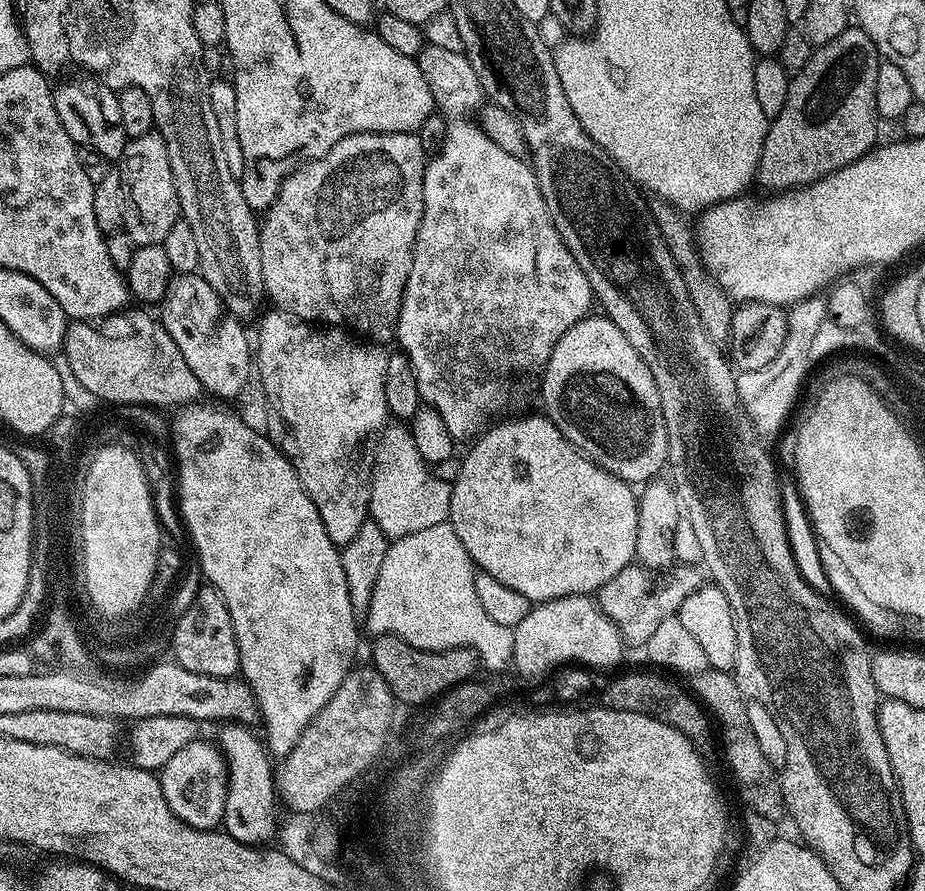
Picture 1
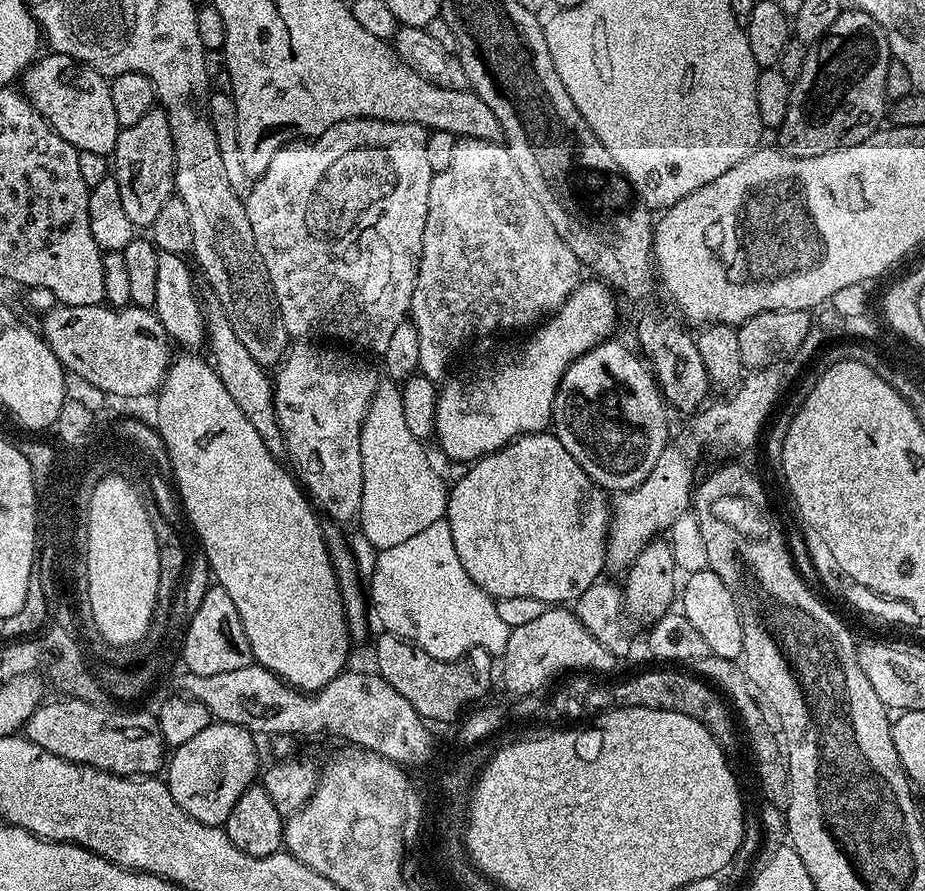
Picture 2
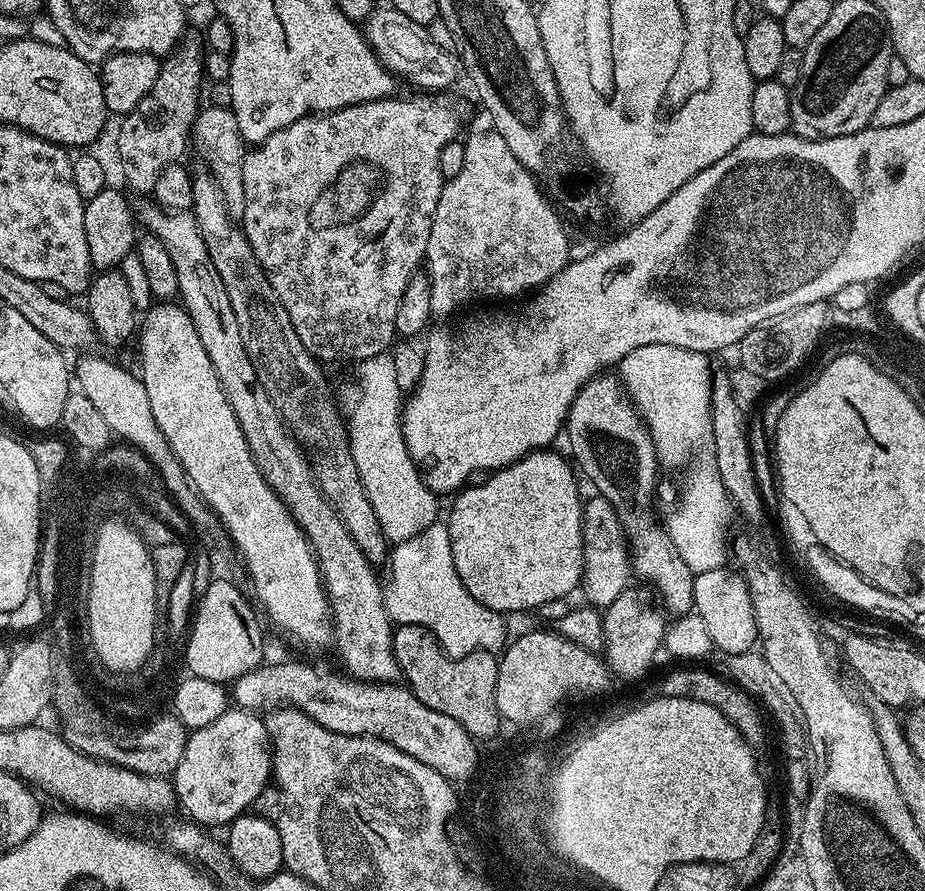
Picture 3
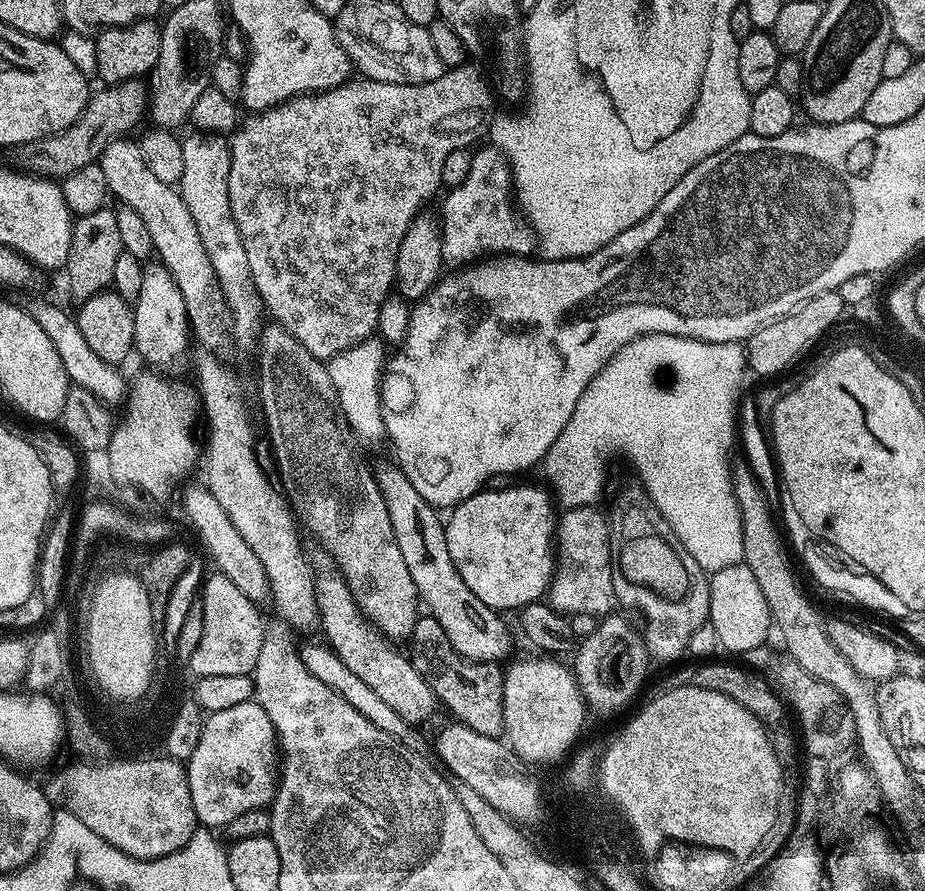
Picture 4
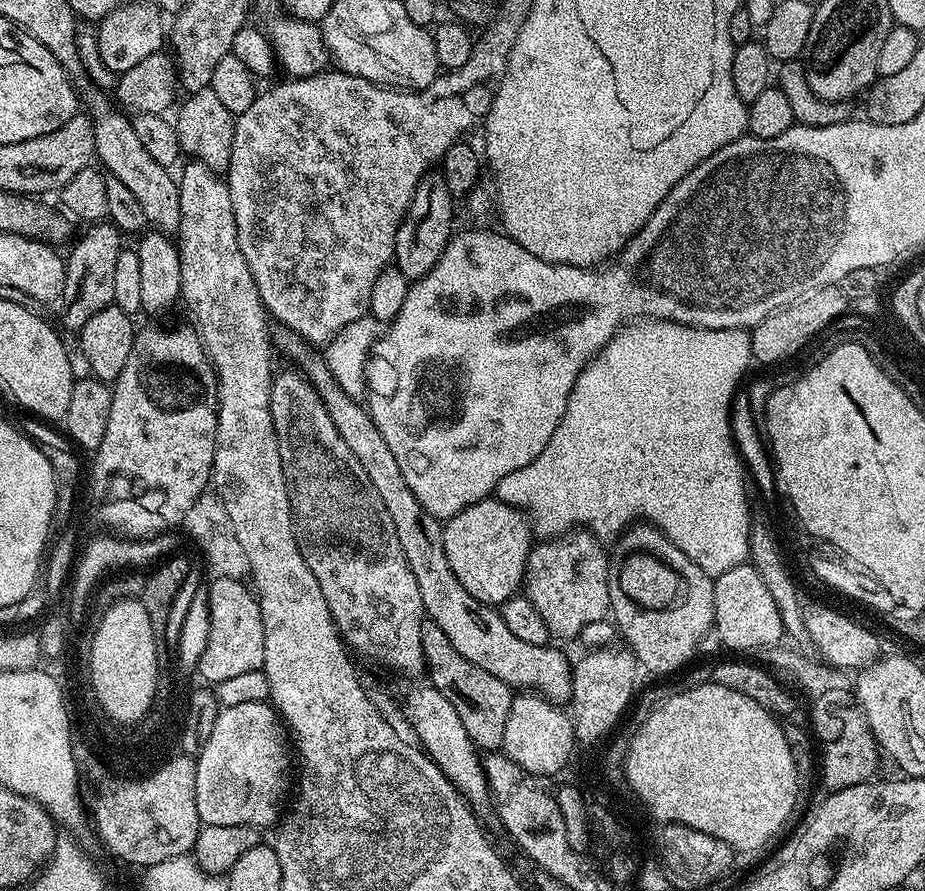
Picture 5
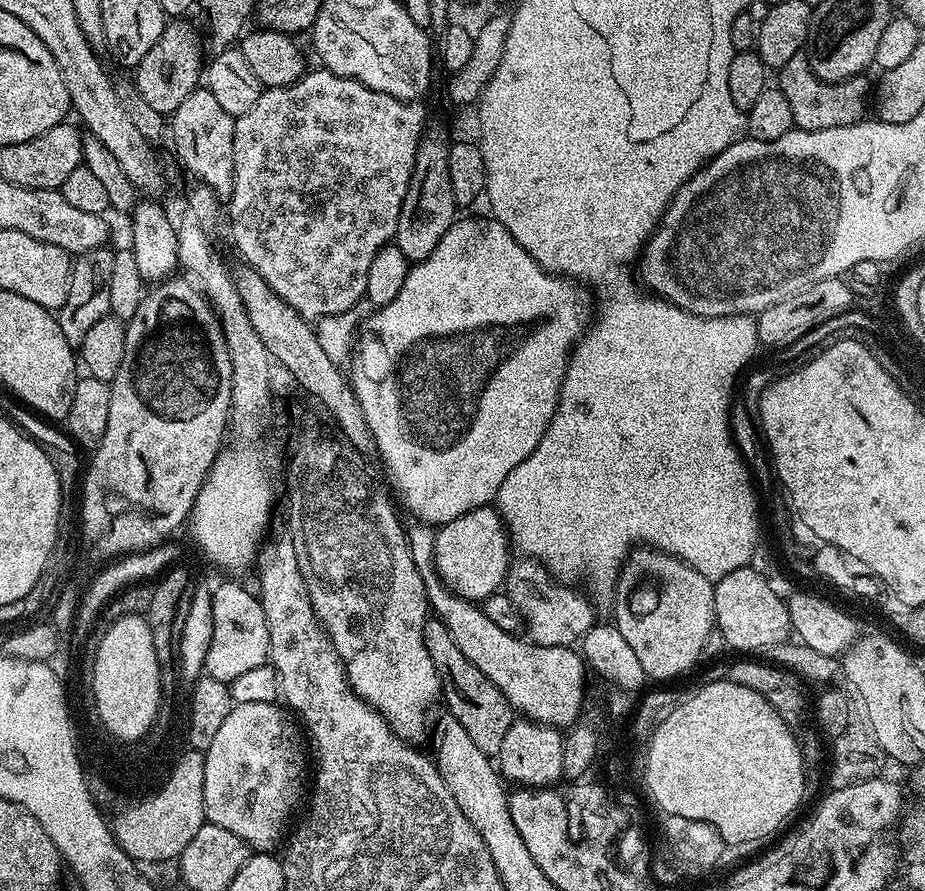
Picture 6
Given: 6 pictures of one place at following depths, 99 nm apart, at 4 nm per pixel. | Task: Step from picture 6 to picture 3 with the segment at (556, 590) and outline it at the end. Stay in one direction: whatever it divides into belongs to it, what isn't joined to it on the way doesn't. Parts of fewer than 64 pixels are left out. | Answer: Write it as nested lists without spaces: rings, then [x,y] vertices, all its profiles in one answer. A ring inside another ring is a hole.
[[[592,494],[583,501],[584,505],[584,574],[582,577],[582,593],[589,605],[601,610],[610,606],[622,590],[630,587],[633,579],[630,548],[626,543],[624,527],[620,525],[614,506],[605,496]]]

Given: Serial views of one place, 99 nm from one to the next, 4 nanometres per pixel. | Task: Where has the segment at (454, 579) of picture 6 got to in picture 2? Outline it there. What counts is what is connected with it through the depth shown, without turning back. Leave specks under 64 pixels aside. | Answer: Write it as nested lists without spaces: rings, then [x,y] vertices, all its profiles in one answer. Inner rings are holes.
[[[551,431],[530,432],[527,436],[518,436],[507,446],[488,456],[481,456],[471,465],[472,468],[460,481],[451,485],[448,493],[448,511],[446,519],[450,526],[450,534],[454,534],[454,550],[458,550],[458,558],[462,558],[462,566],[466,566],[466,574],[493,601],[512,598],[538,598],[549,606],[564,606],[574,602],[589,586],[601,579],[600,571],[605,571],[608,558],[608,521],[610,519],[610,500],[605,489],[588,477],[586,470],[574,462],[574,454],[562,446],[562,442]]]

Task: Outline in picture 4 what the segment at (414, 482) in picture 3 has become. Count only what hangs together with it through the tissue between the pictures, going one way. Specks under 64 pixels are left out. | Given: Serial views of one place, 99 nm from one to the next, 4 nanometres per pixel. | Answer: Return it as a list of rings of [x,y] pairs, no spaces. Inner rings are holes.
[[[369,338],[350,350],[332,356],[326,362],[330,382],[334,382],[340,413],[361,441],[384,440],[384,411],[380,408],[380,381],[386,371],[386,345],[379,338]]]

